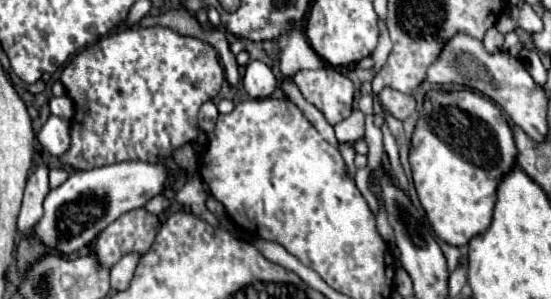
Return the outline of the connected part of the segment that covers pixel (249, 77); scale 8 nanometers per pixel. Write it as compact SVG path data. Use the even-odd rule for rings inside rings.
M253 61L247 65L247 73L243 77L243 87L253 99L261 99L261 97L269 97L275 91L277 79L265 63Z

